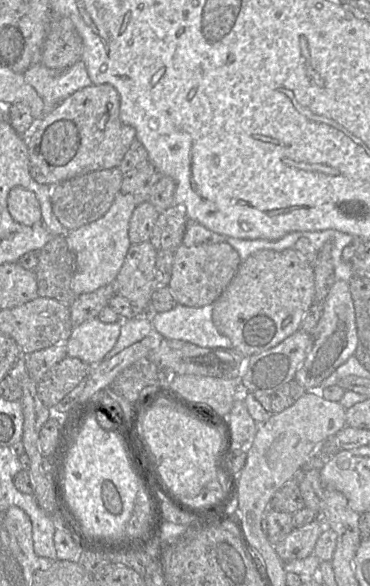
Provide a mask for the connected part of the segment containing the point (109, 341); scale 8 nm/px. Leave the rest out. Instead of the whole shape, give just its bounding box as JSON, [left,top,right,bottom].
[67,318,123,365]

